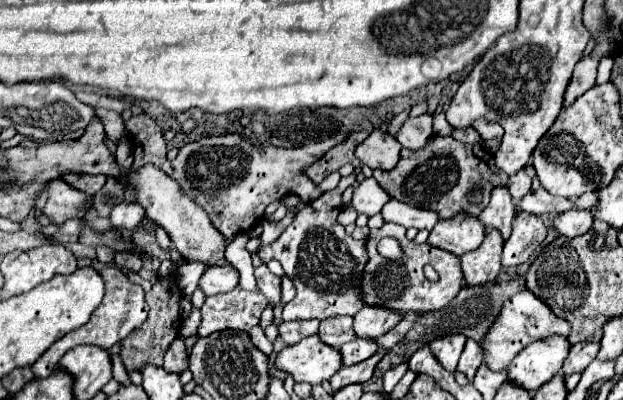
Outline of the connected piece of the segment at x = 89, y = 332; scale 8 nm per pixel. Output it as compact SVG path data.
M107 266L107 268L103 268L103 270L101 270L101 276L103 276L103 280L105 280L105 298L103 298L103 302L95 308L95 312L91 314L91 320L89 320L85 326L81 326L81 328L77 328L77 330L65 334L63 338L59 338L59 340L57 340L55 344L51 344L51 348L31 366L31 370L33 370L33 374L35 374L37 378L49 376L49 374L55 370L55 366L59 364L61 356L63 356L67 350L71 350L73 346L77 346L77 344L97 344L97 346L101 346L101 348L111 348L115 342L121 342L131 330L135 330L135 328L137 328L139 324L143 324L143 320L147 318L145 292L143 292L143 288L141 288L139 284L133 284L133 282L127 278L127 274L125 274L123 270L119 270L117 266Z

